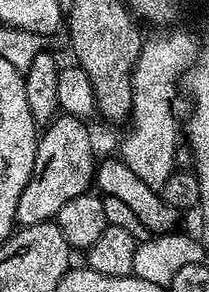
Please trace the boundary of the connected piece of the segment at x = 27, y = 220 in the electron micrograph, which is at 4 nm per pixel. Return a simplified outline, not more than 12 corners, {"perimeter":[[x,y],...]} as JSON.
{"perimeter":[[63,112],[43,127],[16,221],[55,219],[93,189],[89,123]]}

